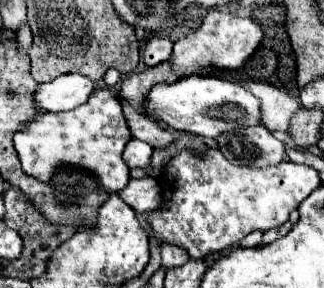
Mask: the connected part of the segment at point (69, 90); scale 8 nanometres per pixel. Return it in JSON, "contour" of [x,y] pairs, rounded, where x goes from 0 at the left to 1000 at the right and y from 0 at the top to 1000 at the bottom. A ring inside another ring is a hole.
{"contour":[[[201,257],[201,264],[164,271],[157,285],[120,292],[102,347],[120,382],[194,389],[262,361],[293,306],[299,306],[299,285],[287,285],[269,264]]]}

